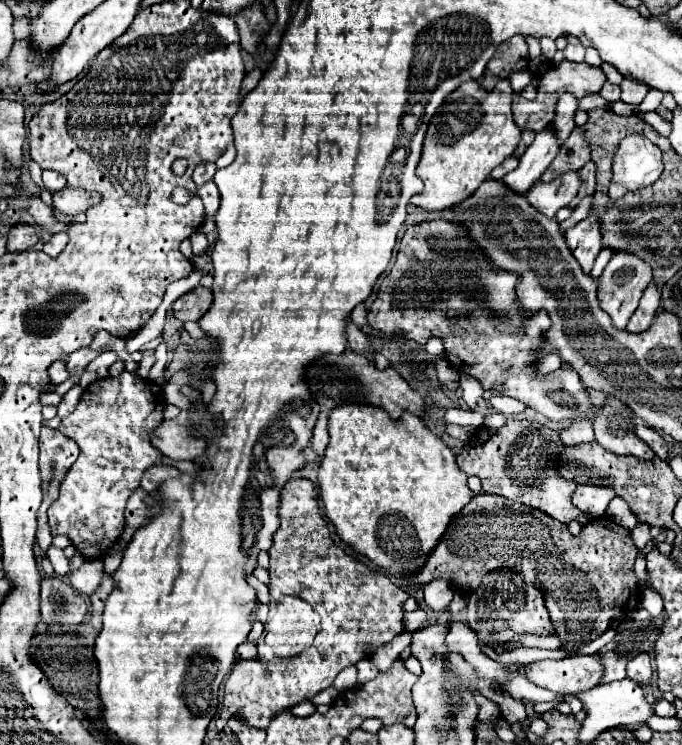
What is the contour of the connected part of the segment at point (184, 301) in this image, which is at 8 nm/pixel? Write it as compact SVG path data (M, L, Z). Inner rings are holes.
M196 287L174 301L172 311L174 317L180 321L198 321L208 307L212 305L212 291L206 287Z

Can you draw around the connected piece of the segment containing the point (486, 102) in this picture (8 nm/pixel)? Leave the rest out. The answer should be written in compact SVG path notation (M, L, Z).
M466 81L444 99L444 105L436 109L424 137L420 165L416 167L424 191L410 199L414 207L424 211L444 211L460 205L488 179L494 167L516 151L520 129L516 129L512 119L512 97L510 81L500 81L490 93L484 91L478 81Z

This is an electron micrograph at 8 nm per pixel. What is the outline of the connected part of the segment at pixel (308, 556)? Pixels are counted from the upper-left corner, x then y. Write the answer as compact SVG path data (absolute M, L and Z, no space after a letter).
M292 479L292 481L288 481L288 485L284 487L282 505L280 505L280 529L278 529L276 535L274 535L274 547L270 549L270 569L268 569L268 571L270 571L270 585L268 585L268 587L270 587L270 597L274 597L272 601L278 601L282 595L304 597L304 601L310 603L312 609L316 611L316 617L320 617L320 629L316 629L316 637L312 639L312 645L308 645L308 649L304 649L302 653L288 655L288 657L284 655L282 659L280 659L280 657L272 657L272 659L268 657L268 659L264 659L264 655L258 653L258 663L238 663L238 667L232 669L232 673L230 673L230 677L226 679L226 685L224 685L224 701L222 701L222 709L220 709L220 713L218 713L218 719L216 719L216 727L218 727L218 729L222 729L222 727L226 725L226 721L228 721L232 715L238 715L238 717L240 717L242 721L246 721L250 727L266 727L266 725L272 721L274 713L278 713L278 711L282 711L282 709L290 709L292 705L296 705L296 703L300 703L300 701L312 699L316 693L320 693L320 691L324 691L326 687L332 685L332 681L334 681L334 677L338 675L338 671L342 671L344 667L356 665L358 661L370 657L378 647L390 643L396 635L400 635L400 633L404 631L404 609L402 609L402 605L404 605L404 601L408 599L408 593L402 591L386 573L368 569L368 567L366 567L364 563L360 563L358 559L346 555L346 553L332 541L330 531L328 531L328 525L326 525L326 521L324 521L322 515L320 515L318 489L316 489L316 485L314 485L312 481L308 481L308 479Z

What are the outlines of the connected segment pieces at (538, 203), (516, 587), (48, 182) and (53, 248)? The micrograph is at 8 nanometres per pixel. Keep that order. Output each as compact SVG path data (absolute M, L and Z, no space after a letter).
M564 173L550 183L538 181L532 185L532 189L526 193L526 199L536 211L544 213L546 217L554 217L558 209L566 207L576 197L578 185L578 173Z
M510 567L490 571L482 579L482 585L470 595L466 611L468 611L468 627L476 631L478 643L488 645L492 649L496 649L496 645L508 645L516 641L520 633L540 637L554 635L554 625L544 605L544 591L534 583L522 581L514 573L510 575Z
M44 171L42 177L44 177L44 185L52 191L60 191L66 187L66 177L58 171Z
M56 233L48 243L44 243L42 251L44 251L46 255L50 255L50 257L56 257L66 243L68 243L68 233Z

